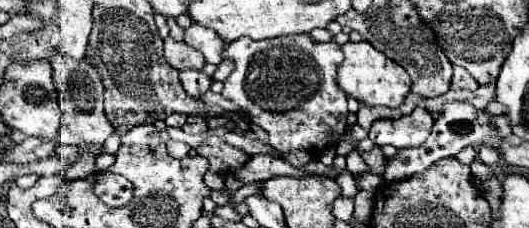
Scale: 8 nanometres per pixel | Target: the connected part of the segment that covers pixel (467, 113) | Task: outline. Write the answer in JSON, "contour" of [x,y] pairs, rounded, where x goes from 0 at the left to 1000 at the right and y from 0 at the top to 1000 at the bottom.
{"contour":[[[839,447],[836,474],[839,474],[836,509],[820,535],[817,579],[798,640],[767,649],[756,675],[741,689],[724,763],[732,798],[775,781],[783,754],[805,746],[809,728],[828,711],[832,693],[862,684],[873,649],[881,649],[888,632],[911,632],[911,623],[915,632],[938,632],[938,623],[945,623],[945,605],[968,588],[960,570],[960,535],[953,535],[953,518],[945,518],[945,509],[926,518],[915,500],[915,482],[900,482],[885,447]]]}

